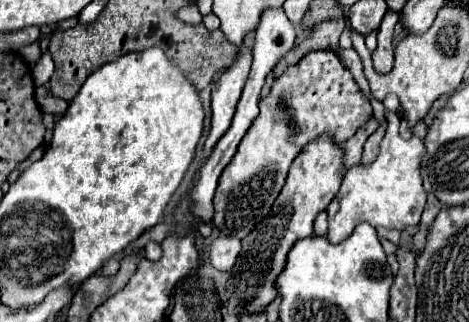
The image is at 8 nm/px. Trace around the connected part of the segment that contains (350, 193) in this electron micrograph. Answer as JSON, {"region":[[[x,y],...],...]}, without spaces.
{"region":[[[395,113],[387,115],[387,131],[381,139],[379,157],[367,167],[351,167],[341,183],[339,193],[335,195],[333,203],[329,203],[329,233],[327,239],[331,243],[341,243],[351,235],[355,225],[369,221],[373,227],[387,227],[387,229],[407,229],[417,227],[421,213],[427,203],[427,193],[421,187],[421,171],[419,159],[423,159],[423,139],[413,136],[407,141],[395,139],[399,129],[399,117]]]}

